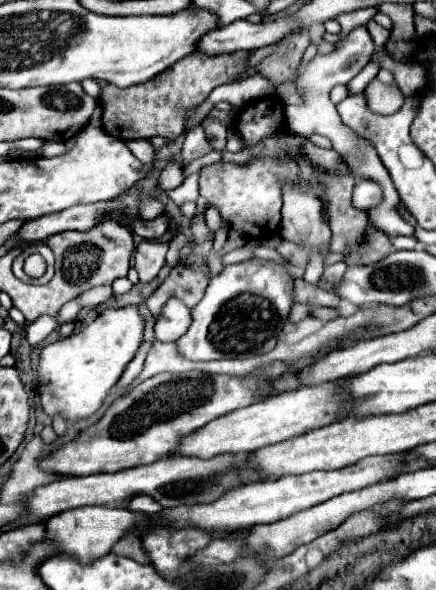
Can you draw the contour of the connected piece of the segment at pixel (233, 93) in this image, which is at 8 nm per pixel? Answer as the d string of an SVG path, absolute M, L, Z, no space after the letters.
M253 73L253 75L249 75L247 79L243 79L243 81L235 81L235 83L217 87L217 89L211 93L211 97L197 107L193 119L187 123L185 133L189 133L195 125L201 125L201 119L203 119L209 111L213 111L213 107L215 107L219 101L227 101L227 103L231 103L231 105L243 107L243 105L249 103L249 101L255 101L255 99L265 97L271 89L273 89L273 83L271 83L269 79L265 79L263 75L259 75L259 73Z

